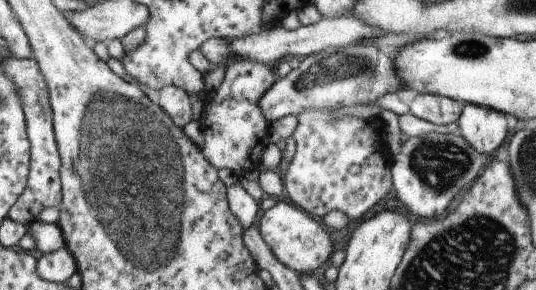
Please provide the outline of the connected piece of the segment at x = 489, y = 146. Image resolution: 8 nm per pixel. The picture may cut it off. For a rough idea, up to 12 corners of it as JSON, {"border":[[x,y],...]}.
{"border":[[463,104],[457,125],[486,156],[508,134],[506,114]]}

